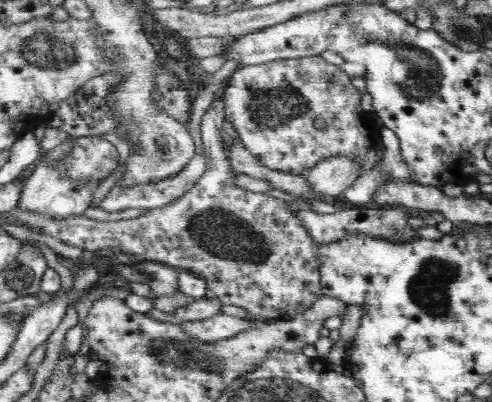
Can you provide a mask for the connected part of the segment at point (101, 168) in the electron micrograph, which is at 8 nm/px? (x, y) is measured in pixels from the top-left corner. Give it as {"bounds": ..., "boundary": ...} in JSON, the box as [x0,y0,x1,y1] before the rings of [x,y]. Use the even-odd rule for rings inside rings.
{"bounds":[69,135,120,178],"boundary":[[[102,135],[73,138],[69,173],[73,177],[107,178],[117,169],[120,154],[112,142]]]}

